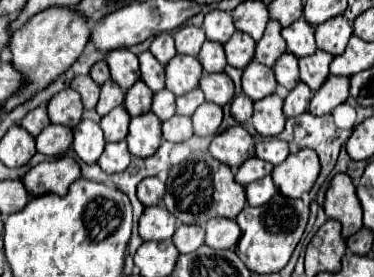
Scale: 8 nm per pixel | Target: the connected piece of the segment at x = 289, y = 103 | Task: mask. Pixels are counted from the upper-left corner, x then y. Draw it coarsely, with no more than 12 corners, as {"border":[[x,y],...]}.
{"border":[[298,83],[284,99],[284,115],[306,113],[312,91]]}

